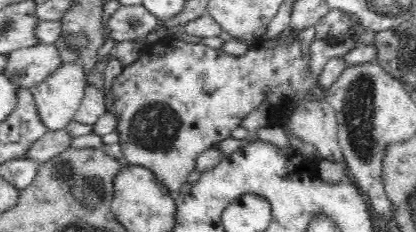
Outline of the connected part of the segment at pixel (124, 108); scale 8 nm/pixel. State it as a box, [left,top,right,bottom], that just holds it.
[106,26,318,196]

